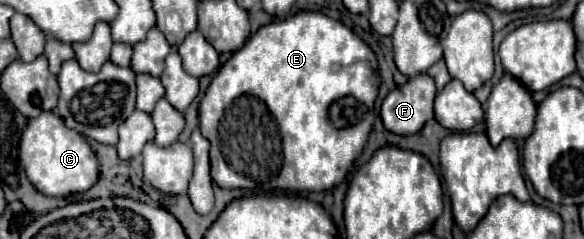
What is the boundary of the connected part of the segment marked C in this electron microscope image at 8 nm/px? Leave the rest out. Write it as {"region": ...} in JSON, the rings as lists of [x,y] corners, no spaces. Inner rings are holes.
{"region":[[[47,110],[47,114],[39,114],[39,118],[29,118],[19,142],[19,160],[31,184],[47,196],[85,192],[97,182],[99,174],[97,156],[85,138],[79,132],[67,128],[63,118],[51,110]]]}

